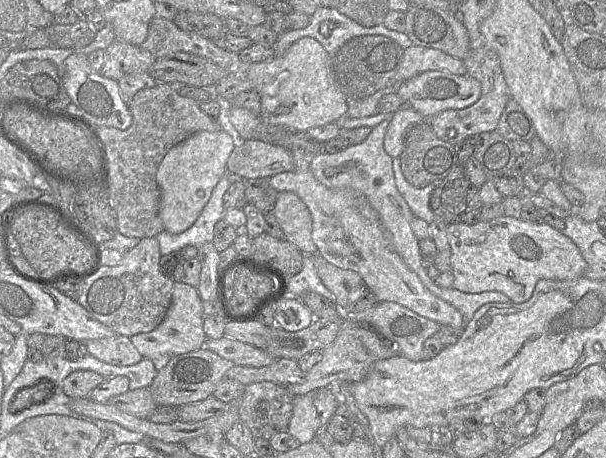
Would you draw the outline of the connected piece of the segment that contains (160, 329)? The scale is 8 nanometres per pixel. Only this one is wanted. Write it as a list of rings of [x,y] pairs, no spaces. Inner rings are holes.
[[[183,282],[174,283],[171,304],[162,323],[151,332],[130,337],[131,343],[143,358],[164,354],[173,357],[203,348],[207,337],[203,330],[205,315],[202,302],[197,287]]]

